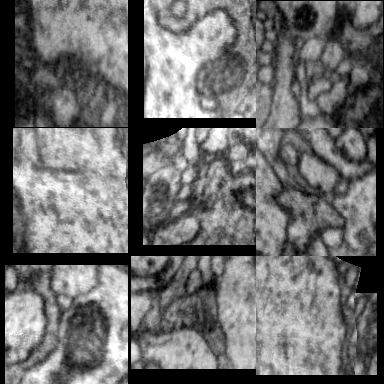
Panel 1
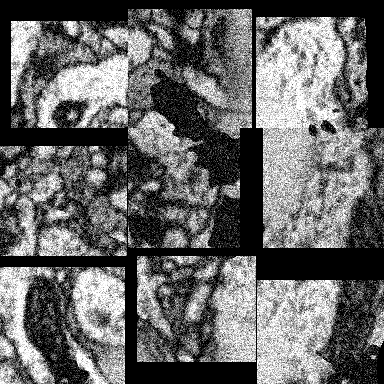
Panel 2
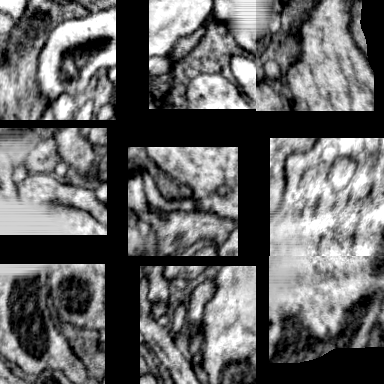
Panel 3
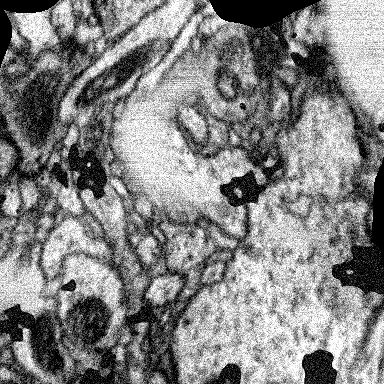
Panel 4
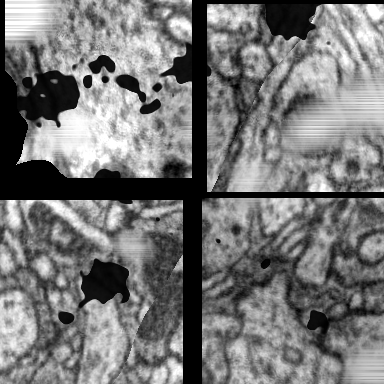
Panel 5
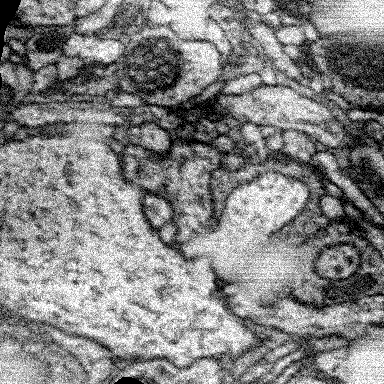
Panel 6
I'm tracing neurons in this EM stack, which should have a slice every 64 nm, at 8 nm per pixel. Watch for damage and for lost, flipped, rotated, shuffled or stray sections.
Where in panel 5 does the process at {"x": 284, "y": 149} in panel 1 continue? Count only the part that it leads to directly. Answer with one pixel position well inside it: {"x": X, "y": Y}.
{"x": 181, "y": 30}

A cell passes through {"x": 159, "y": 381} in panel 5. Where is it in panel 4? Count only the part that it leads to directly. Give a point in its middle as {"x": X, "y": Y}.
{"x": 31, "y": 193}

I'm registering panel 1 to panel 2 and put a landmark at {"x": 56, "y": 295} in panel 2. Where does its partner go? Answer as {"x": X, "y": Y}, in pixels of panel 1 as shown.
{"x": 69, "y": 322}

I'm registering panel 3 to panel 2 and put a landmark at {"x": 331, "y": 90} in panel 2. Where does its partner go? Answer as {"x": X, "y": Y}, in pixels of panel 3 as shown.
{"x": 354, "y": 36}

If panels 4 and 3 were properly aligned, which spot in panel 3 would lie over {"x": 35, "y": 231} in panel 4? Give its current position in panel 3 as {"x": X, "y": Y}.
{"x": 9, "y": 184}

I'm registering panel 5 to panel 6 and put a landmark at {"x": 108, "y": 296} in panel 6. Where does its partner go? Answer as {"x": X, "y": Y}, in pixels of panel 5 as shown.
{"x": 82, "y": 49}

